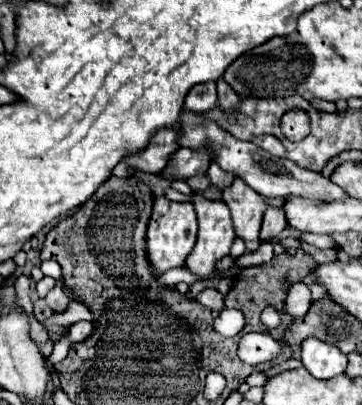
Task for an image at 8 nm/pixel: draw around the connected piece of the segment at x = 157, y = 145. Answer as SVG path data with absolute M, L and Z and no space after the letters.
M161 129L145 153L137 153L137 157L127 157L125 161L143 173L161 173L161 169L169 165L169 159L179 149L179 133L179 129Z

